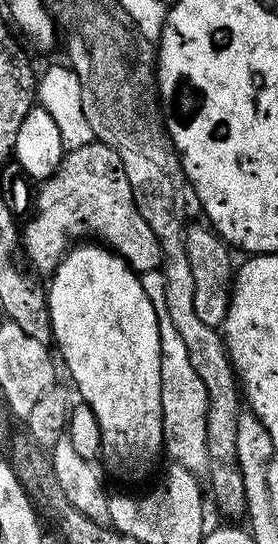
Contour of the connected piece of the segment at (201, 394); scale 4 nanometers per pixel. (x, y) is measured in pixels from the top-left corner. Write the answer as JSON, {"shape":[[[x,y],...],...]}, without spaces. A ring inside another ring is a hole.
{"shape":[[[163,271],[139,273],[142,290],[154,306],[154,314],[160,320],[160,373],[162,374],[162,430],[164,431],[163,451],[168,452],[168,460],[180,464],[186,470],[200,474],[208,466],[208,439],[206,438],[206,414],[208,413],[208,395],[202,378],[194,374],[190,358],[186,355],[186,342],[178,335],[174,321],[170,319],[170,310],[166,306],[166,286]]]}

